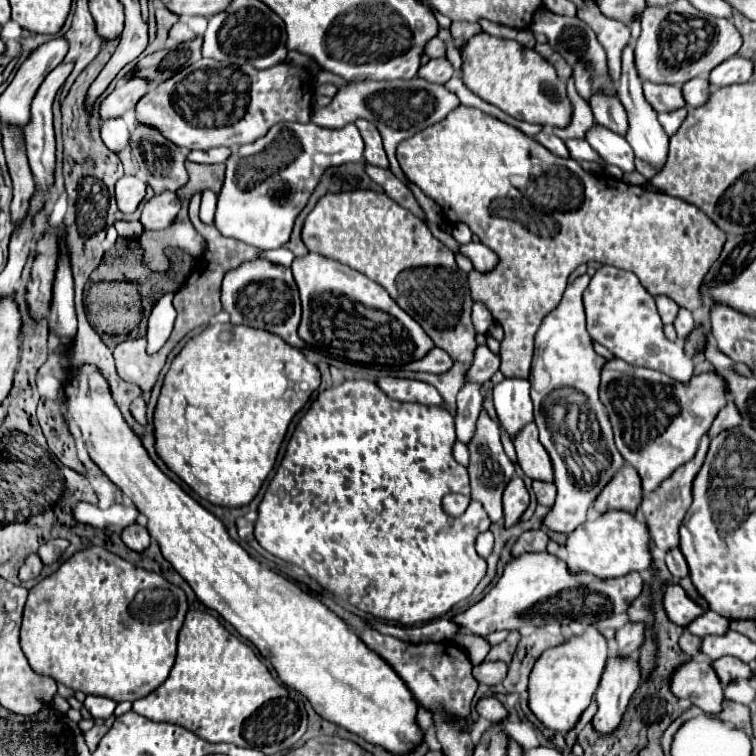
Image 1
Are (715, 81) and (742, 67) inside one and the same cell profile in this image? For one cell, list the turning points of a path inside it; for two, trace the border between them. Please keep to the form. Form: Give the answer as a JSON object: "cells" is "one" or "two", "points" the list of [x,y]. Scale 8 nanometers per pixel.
{"cells":"one","points":[[731,64]]}

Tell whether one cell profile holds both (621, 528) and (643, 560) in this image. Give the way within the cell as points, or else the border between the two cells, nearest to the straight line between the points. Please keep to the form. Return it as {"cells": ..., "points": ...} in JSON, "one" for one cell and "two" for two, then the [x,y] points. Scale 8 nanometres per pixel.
{"cells":"one","points":[[635,540]]}

